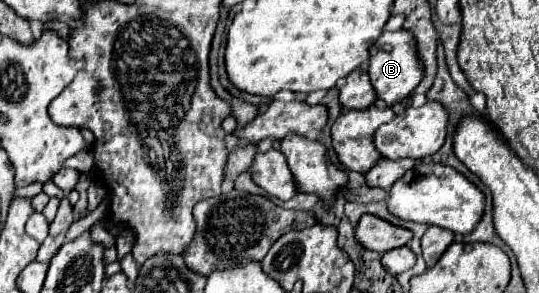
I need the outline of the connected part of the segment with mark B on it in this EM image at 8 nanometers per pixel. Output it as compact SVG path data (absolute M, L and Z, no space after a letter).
M403 29L393 31L393 33L383 33L369 47L367 73L369 73L377 99L385 101L389 107L397 101L403 101L421 81L421 69L417 69L417 59L413 57L413 37L409 37L409 33L405 33Z

